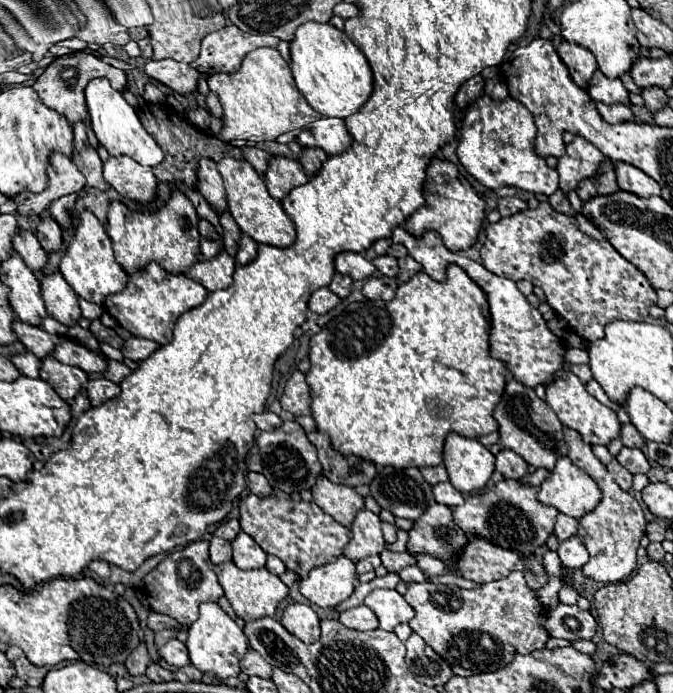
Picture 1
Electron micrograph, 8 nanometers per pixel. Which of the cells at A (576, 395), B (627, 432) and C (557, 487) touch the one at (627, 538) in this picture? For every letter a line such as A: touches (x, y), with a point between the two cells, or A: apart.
A: touches (578, 433)
B: apart
C: touches (592, 479)

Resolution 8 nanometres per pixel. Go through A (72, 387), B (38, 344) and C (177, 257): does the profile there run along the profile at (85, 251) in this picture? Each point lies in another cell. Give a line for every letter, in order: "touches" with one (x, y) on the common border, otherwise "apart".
A: apart
B: apart
C: touches (113, 251)

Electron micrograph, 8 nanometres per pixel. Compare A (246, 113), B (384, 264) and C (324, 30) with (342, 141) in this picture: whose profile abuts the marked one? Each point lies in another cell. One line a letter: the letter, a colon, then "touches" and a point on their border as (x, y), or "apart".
A: touches (294, 129)
B: apart
C: touches (333, 116)

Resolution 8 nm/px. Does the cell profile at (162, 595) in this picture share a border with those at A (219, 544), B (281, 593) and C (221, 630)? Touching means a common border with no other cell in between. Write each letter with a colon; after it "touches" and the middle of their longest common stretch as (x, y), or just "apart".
A: touches (209, 554)
B: touches (218, 579)
C: touches (198, 610)

